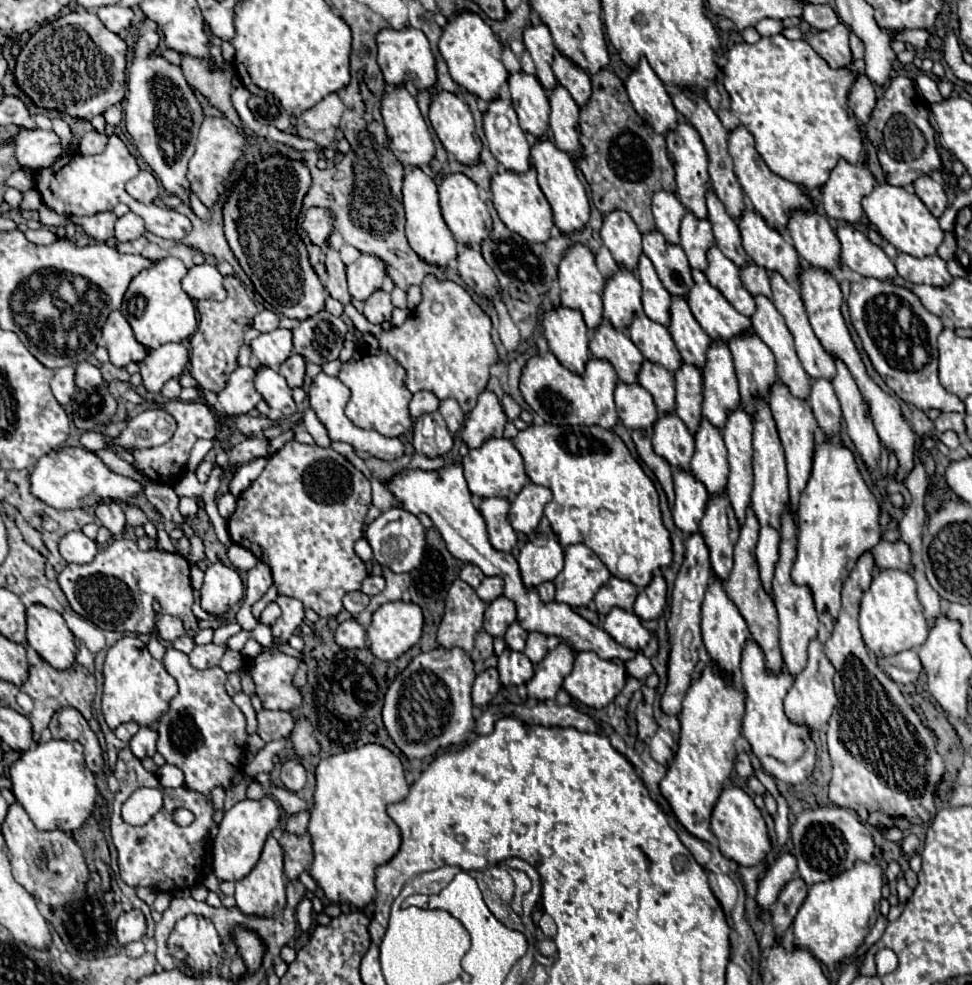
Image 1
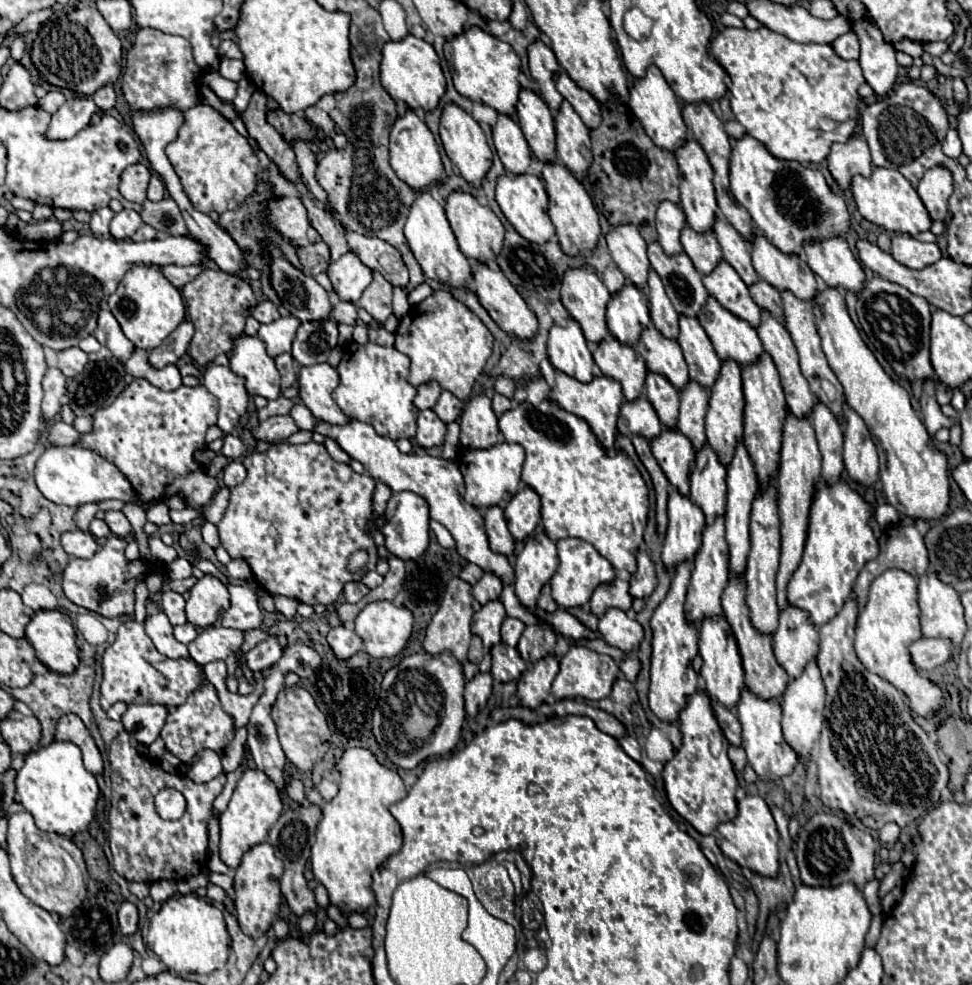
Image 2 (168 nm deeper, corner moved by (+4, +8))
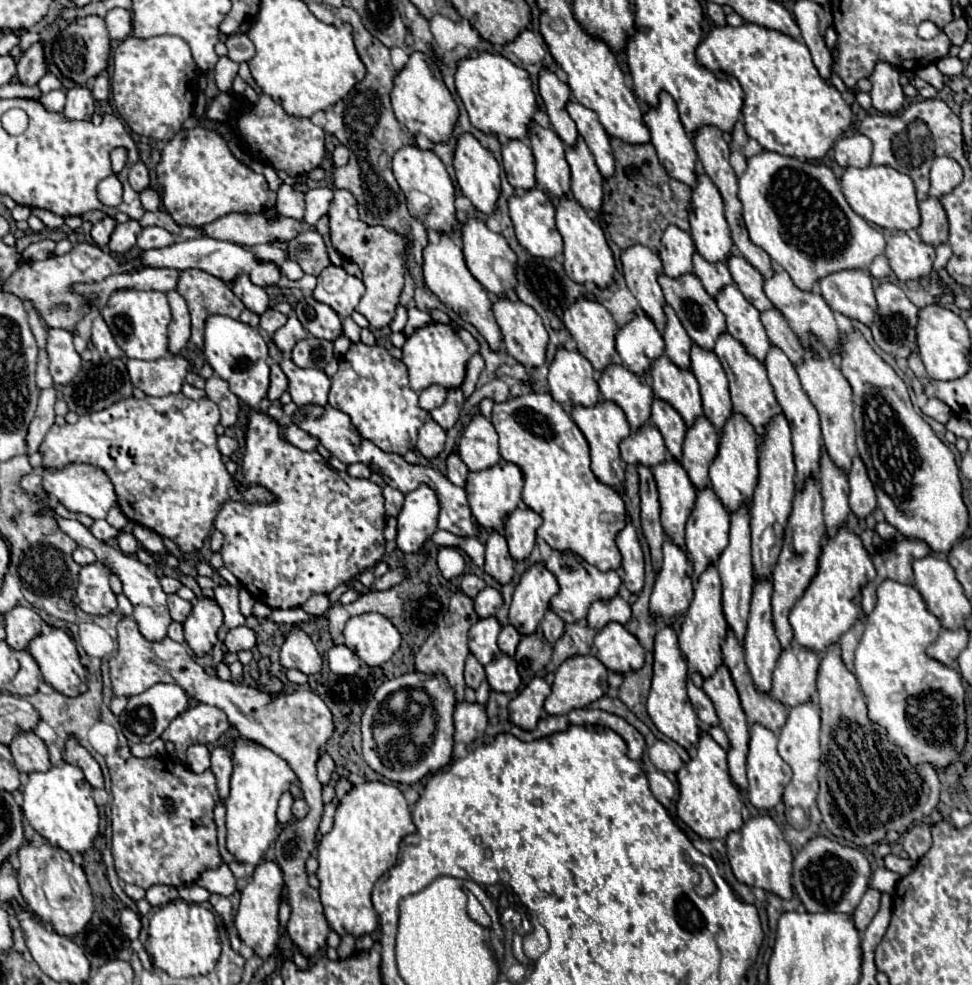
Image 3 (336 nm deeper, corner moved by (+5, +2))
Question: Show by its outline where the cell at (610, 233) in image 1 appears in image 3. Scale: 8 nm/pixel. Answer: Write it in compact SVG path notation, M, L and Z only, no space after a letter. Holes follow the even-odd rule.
M634 245L622 253L622 267L624 267L626 285L632 291L632 295L638 299L640 309L662 331L666 325L666 315L664 315L666 299L658 283L658 275L662 273L660 257L650 249L646 249L644 245Z

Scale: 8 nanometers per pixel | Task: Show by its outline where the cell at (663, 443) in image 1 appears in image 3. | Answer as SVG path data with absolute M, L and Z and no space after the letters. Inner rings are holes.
M668 457L662 465L656 465L652 469L658 495L660 495L660 519L666 537L672 539L678 547L684 545L684 525L688 515L694 509L696 501L696 489L690 483L684 467Z

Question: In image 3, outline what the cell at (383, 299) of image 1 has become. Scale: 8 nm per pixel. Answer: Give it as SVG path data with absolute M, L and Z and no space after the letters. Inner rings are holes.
M334 189L334 199L328 217L330 217L332 245L342 257L354 261L364 275L362 281L366 285L366 293L362 295L356 311L370 321L372 329L390 325L390 321L396 315L398 297L404 287L404 273L408 271L408 261L406 261L406 249L410 243L408 237L382 225L366 225L358 215L358 201L348 189Z

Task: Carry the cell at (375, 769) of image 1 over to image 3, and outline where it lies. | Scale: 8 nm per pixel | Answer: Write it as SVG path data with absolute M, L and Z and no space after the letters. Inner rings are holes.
M368 781L366 785L356 785L338 805L336 809L336 819L334 827L328 835L322 837L320 847L318 847L318 879L320 879L320 899L324 907L324 917L340 937L342 935L352 935L354 939L360 935L370 935L378 927L378 915L372 907L370 893L374 883L396 863L400 841L416 833L416 827L410 817L410 805L406 803L402 791L396 785L384 785L380 781Z

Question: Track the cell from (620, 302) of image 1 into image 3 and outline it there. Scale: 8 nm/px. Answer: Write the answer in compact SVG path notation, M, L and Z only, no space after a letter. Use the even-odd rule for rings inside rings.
M638 309L636 317L618 329L616 351L628 371L646 375L652 361L664 355L664 341L650 317Z

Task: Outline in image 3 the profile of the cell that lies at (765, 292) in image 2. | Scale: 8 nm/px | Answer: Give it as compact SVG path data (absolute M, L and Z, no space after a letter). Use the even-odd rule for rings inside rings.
M770 309L770 311L762 313L762 323L766 327L770 343L776 345L778 349L782 349L786 353L786 357L792 361L792 365L798 367L804 361L804 347L798 341L798 337L794 335L794 331L788 327L782 313L778 309Z

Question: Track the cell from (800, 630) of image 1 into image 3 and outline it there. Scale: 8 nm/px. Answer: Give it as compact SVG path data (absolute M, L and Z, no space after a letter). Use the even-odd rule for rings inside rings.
M792 645L780 653L770 695L786 709L808 703L816 695L816 675L818 655L800 645Z

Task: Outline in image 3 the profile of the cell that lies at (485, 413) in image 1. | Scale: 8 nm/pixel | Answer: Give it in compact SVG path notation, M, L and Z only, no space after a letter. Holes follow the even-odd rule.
M472 417L458 443L458 455L466 463L468 471L474 473L490 469L500 461L498 433L486 417Z

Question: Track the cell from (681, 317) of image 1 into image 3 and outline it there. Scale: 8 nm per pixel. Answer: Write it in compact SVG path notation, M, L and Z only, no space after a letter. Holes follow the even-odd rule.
M692 345L690 359L692 359L692 373L700 385L704 415L718 431L722 431L728 417L732 415L732 401L728 393L726 373L718 357L714 357L714 353L698 349L698 345Z

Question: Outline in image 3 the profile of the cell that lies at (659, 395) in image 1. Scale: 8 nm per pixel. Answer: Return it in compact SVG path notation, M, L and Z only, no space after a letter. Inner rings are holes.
M656 399L654 405L652 405L650 421L662 433L670 455L676 461L680 461L682 459L682 443L684 443L686 429L688 429L684 419L680 417L680 413L674 407L670 407L666 401Z

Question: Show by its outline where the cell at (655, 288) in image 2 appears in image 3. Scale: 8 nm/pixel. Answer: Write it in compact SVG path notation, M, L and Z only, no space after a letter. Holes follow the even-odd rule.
M666 307L666 327L662 331L662 337L664 337L664 345L666 345L666 357L678 365L680 369L690 369L690 347L692 347L692 341L686 333L686 329L682 327L680 319L676 317L674 309Z

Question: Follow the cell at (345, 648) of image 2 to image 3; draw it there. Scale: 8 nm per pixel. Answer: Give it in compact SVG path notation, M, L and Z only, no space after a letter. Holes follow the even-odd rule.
M346 645L332 647L328 653L328 663L336 675L354 675L360 667L360 659Z

